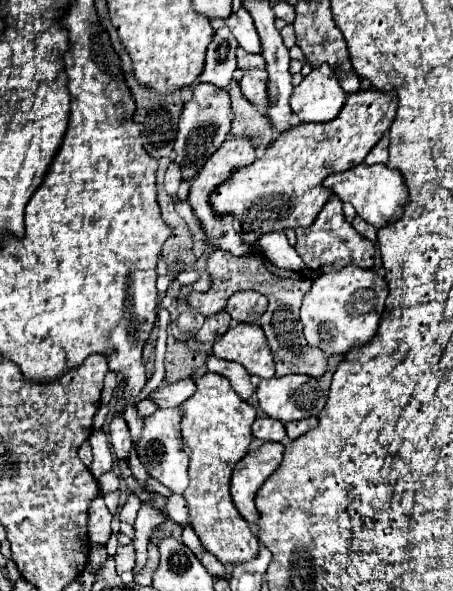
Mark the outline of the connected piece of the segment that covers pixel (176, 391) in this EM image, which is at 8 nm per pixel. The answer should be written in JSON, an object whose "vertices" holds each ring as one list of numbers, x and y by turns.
{"vertices":[[184,378,178,380,174,384,166,384,154,392,150,392,150,400,158,406,158,408,176,408,180,406,184,400,188,400,192,394,196,392,194,380,192,378]]}

